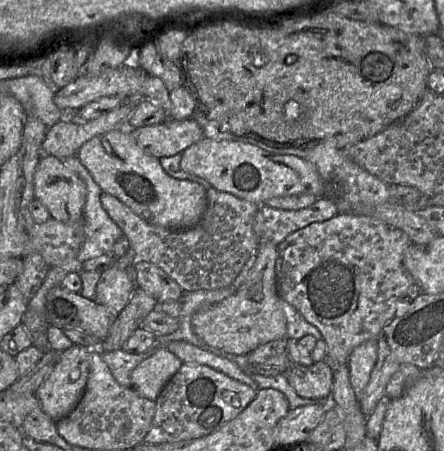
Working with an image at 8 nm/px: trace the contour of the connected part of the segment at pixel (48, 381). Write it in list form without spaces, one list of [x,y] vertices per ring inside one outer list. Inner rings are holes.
[[[72,345],[60,352],[52,372],[41,384],[36,397],[43,412],[54,422],[66,417],[76,407],[82,398],[90,371],[90,353],[95,351],[85,346]]]

